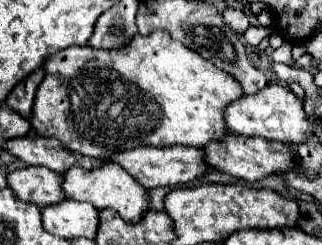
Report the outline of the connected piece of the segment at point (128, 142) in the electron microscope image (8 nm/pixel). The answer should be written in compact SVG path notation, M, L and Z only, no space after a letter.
M152 32L146 38L138 34L132 38L132 44L128 44L128 48L120 48L120 52L104 52L102 48L92 46L64 48L44 62L44 72L46 76L34 100L32 126L40 136L56 136L64 148L98 160L104 160L114 152L136 148L140 144L180 144L202 148L210 140L218 140L228 134L222 118L224 108L244 94L232 76L170 38L168 32Z

